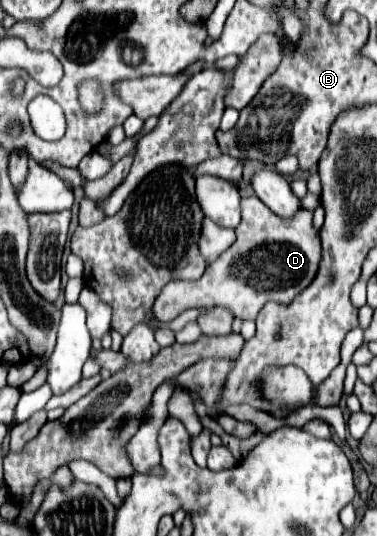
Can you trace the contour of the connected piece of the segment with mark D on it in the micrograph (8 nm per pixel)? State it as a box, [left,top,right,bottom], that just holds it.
[154,195,320,323]

